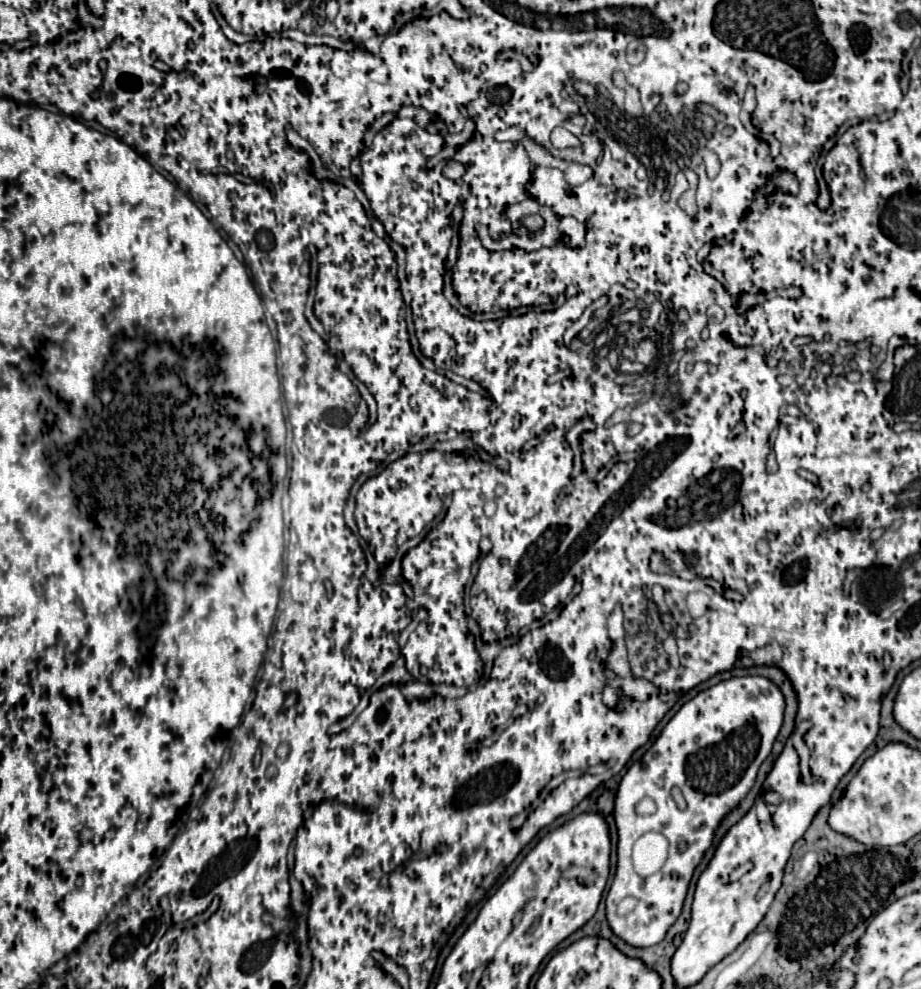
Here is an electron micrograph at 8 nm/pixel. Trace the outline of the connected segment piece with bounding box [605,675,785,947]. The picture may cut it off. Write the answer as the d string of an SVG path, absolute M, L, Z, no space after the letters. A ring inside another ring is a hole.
M753 675L721 681L687 701L663 727L647 755L627 769L615 795L617 871L605 899L607 921L617 937L633 947L651 947L667 935L669 927L681 915L693 871L713 845L719 823L749 793L761 763L771 753L783 723L783 709L783 693L765 677ZM671 787L683 791L687 801L685 811L679 811L671 801ZM643 797L655 801L657 813L649 817L635 815L635 807ZM647 831L659 831L669 839L669 857L655 875L639 877L631 865L631 849ZM627 895L639 897L639 903L633 913L619 917L615 907Z

